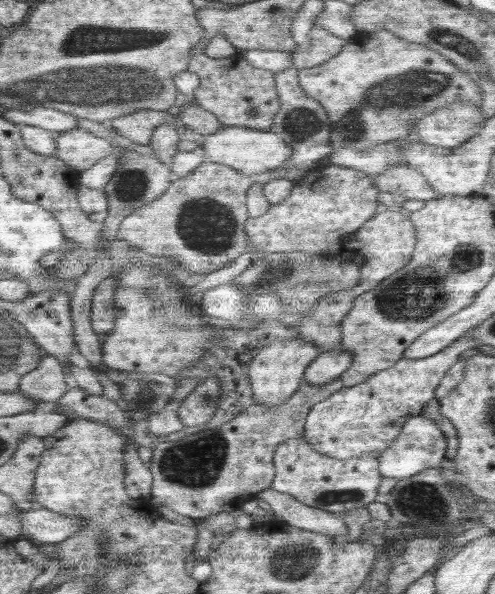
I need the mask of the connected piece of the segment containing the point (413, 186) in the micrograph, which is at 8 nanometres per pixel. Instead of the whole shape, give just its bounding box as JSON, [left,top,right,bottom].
[371,164,442,202]

